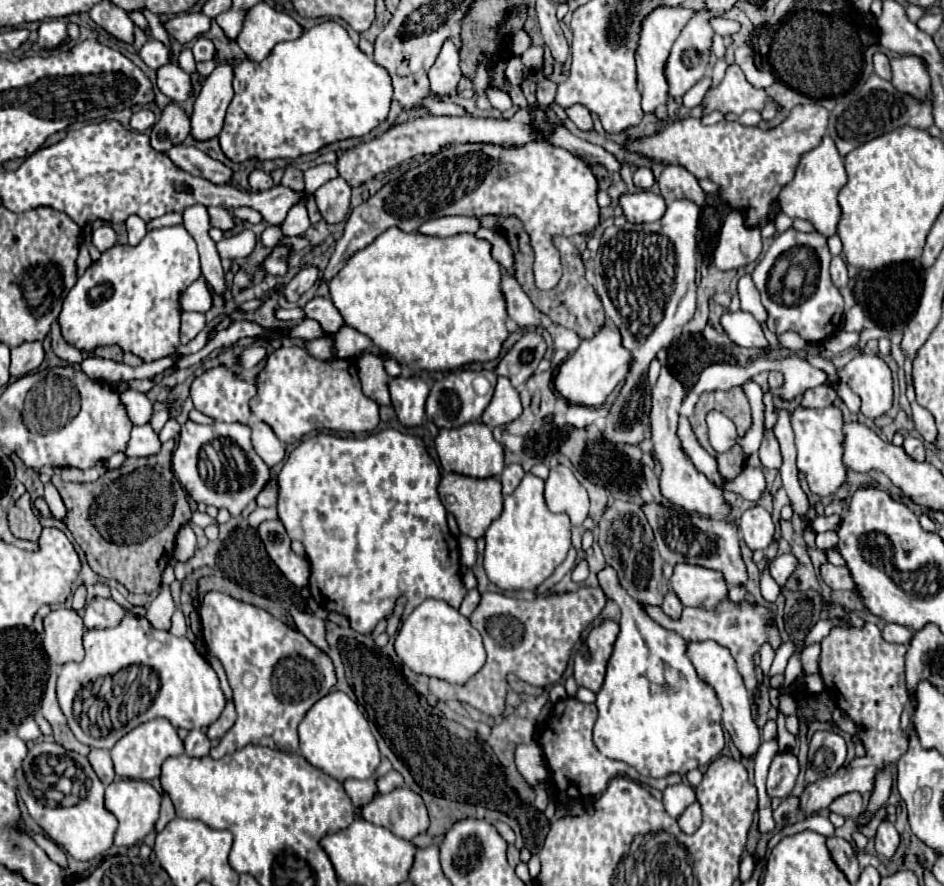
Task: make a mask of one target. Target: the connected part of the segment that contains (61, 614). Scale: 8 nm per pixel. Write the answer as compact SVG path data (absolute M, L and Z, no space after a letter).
M74 609L52 611L44 619L44 649L52 663L64 665L84 659L84 623Z

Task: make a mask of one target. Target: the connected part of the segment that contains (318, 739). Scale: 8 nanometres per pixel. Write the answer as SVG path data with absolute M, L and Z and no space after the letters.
M330 691L318 699L298 725L300 753L304 759L322 769L336 781L344 779L370 779L380 763L380 751L370 725L358 705L342 691Z

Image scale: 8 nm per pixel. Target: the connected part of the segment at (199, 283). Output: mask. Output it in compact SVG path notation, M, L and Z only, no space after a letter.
M200 275L184 293L182 293L182 309L206 313L212 307L212 291L206 279Z

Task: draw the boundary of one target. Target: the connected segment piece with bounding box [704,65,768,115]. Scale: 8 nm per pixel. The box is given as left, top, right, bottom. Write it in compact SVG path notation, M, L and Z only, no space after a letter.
M730 65L726 69L726 77L720 81L720 85L708 89L704 97L704 113L710 113L714 109L722 113L736 113L742 115L746 109L762 111L766 105L766 91L764 89L754 89L742 69L738 65Z

